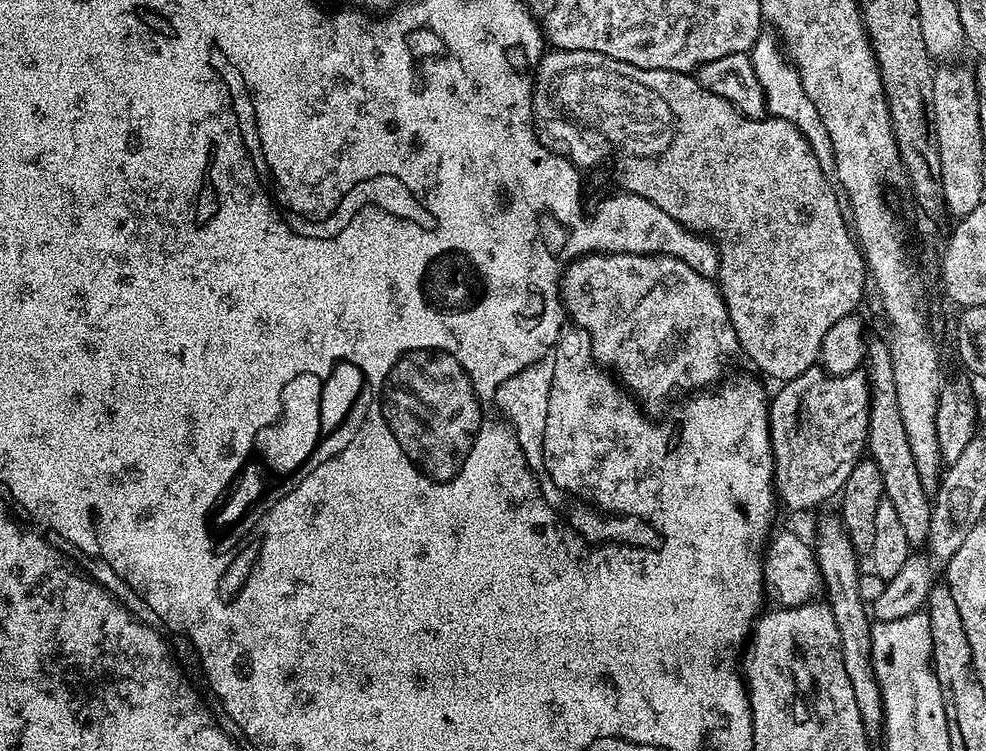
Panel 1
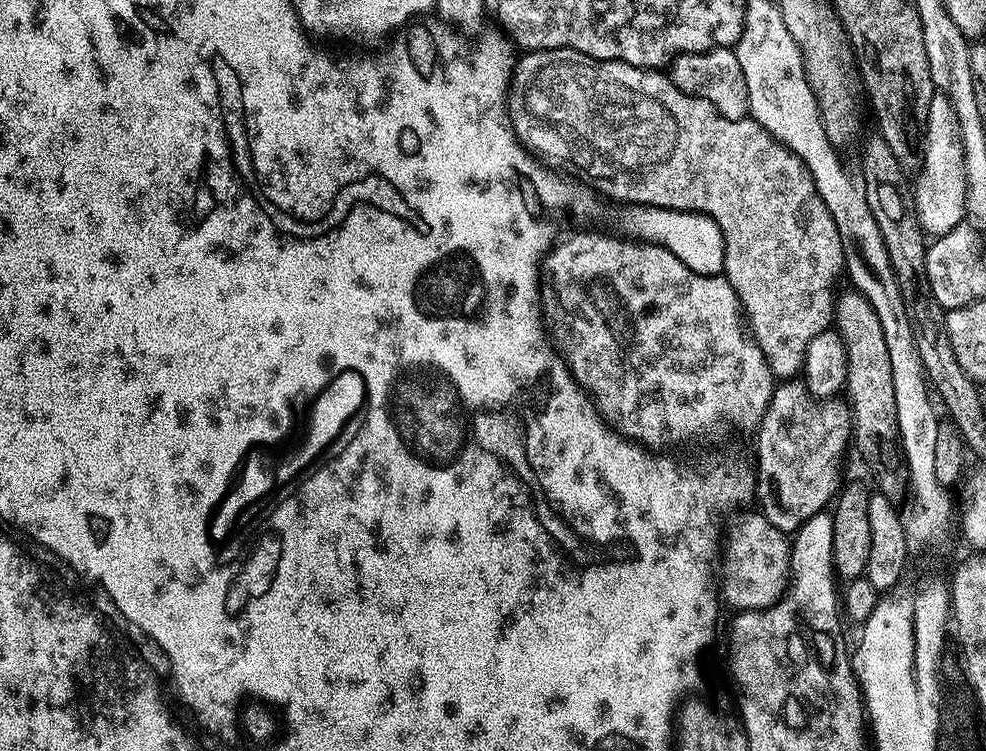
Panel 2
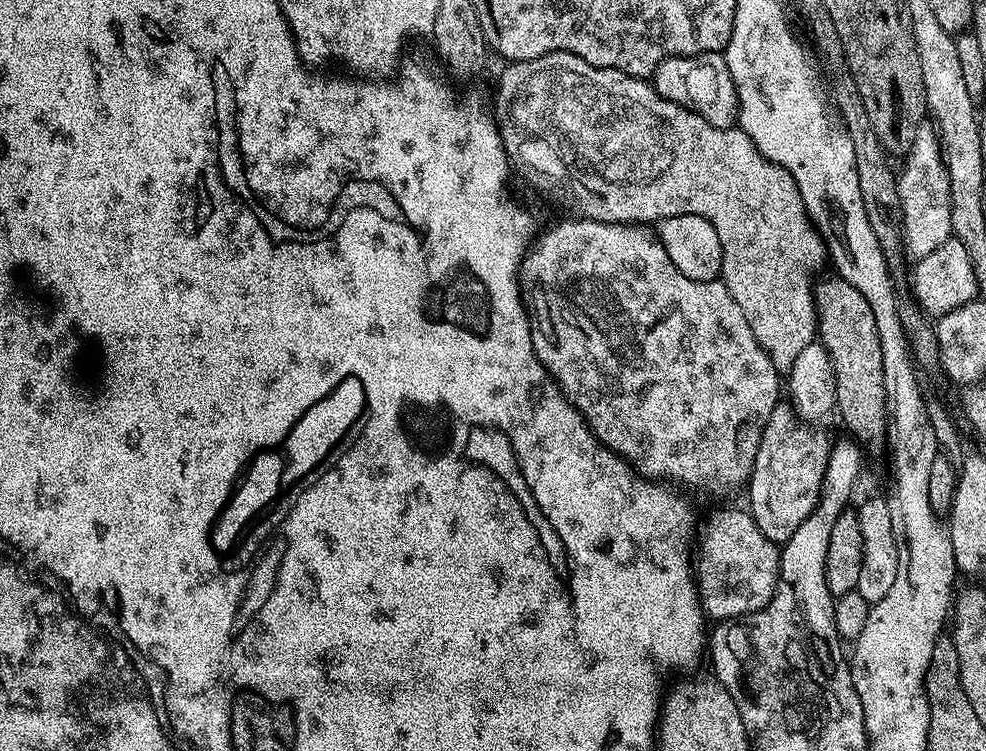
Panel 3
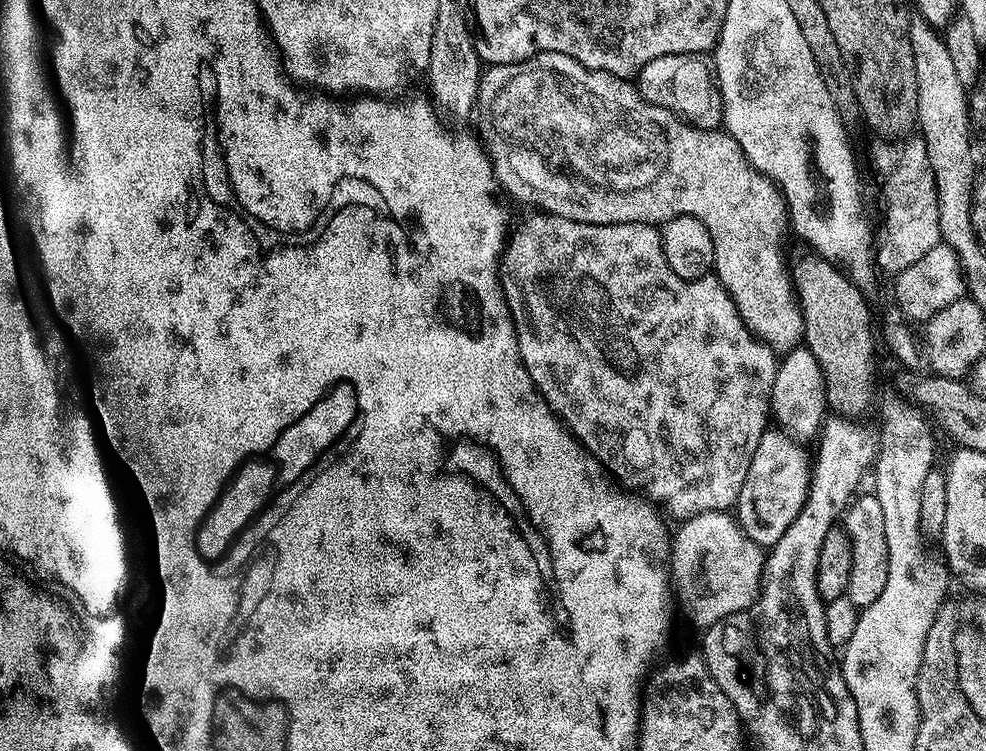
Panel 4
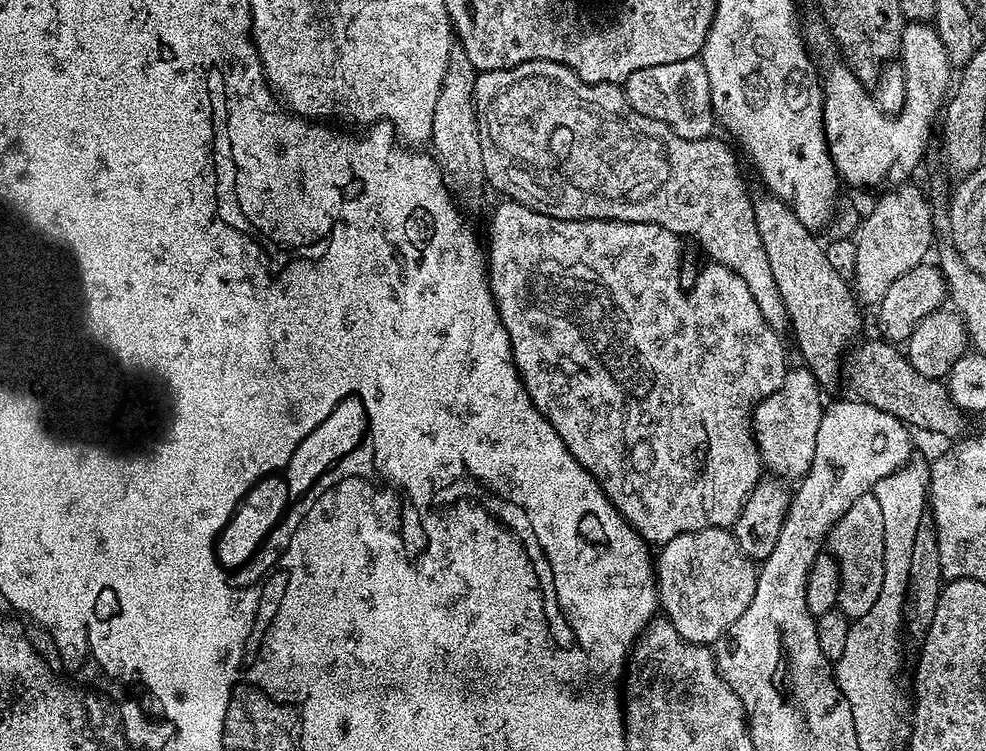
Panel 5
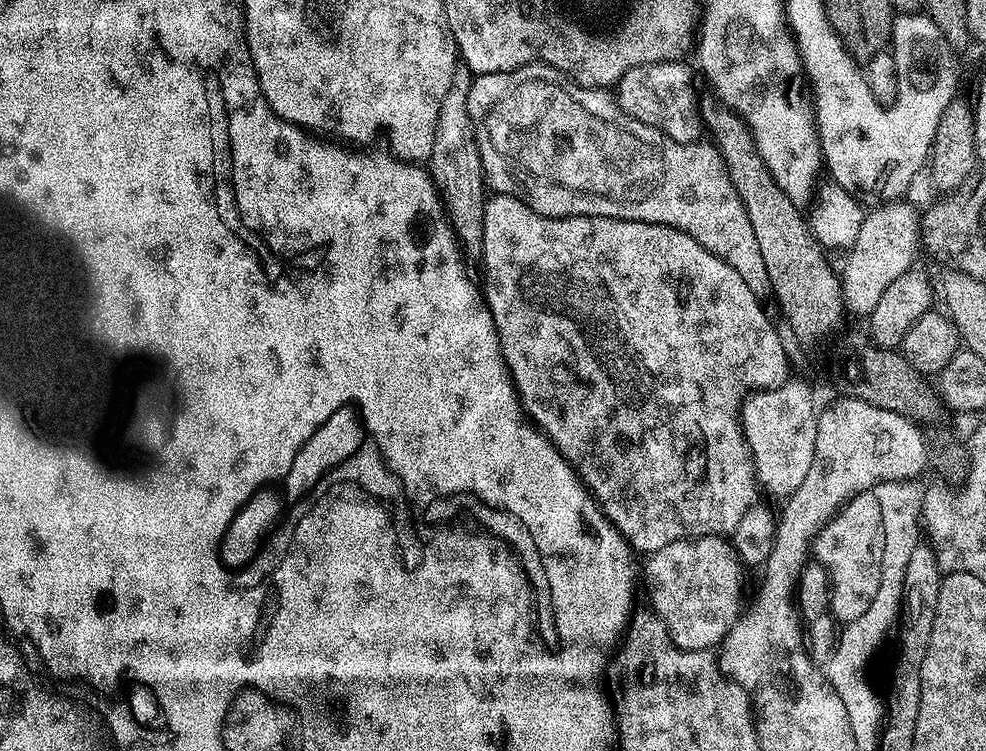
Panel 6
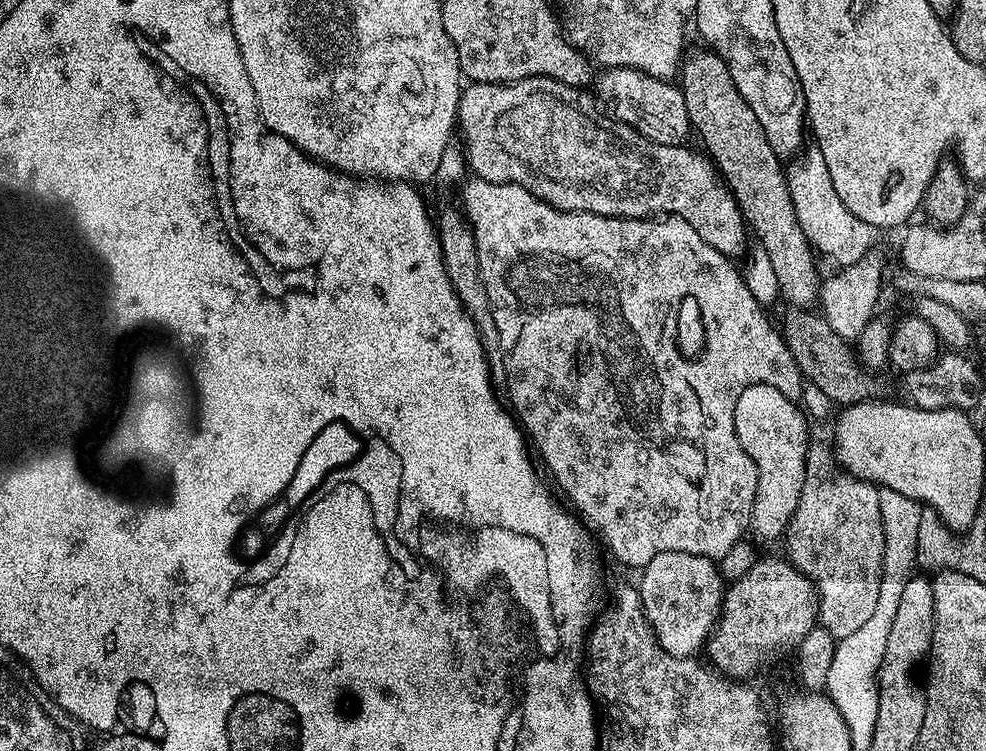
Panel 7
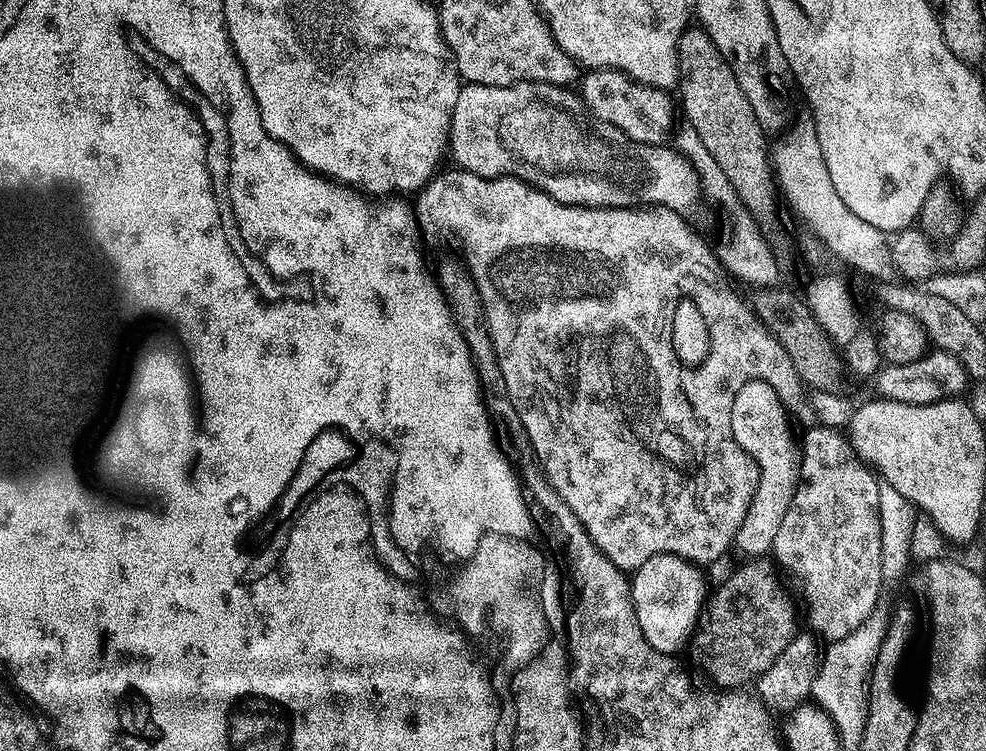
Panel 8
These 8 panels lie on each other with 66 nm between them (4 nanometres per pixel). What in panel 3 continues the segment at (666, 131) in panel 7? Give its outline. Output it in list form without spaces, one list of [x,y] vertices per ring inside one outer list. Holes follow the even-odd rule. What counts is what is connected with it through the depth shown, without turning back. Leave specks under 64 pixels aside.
[[[703,52],[701,56],[667,56],[656,67],[654,87],[667,100],[692,109],[716,128],[730,128],[737,123],[740,107],[736,87],[724,57],[719,52]]]

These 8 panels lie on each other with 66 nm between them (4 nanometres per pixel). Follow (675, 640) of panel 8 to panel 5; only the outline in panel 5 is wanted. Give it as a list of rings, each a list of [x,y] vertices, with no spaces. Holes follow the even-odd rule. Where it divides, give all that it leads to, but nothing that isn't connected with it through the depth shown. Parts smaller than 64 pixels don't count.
[[[703,528],[678,534],[678,538],[663,544],[659,552],[654,560],[654,571],[658,604],[663,615],[672,623],[674,630],[686,638],[686,642],[715,645],[728,628],[742,618],[742,610],[750,606],[756,589],[757,565],[740,549],[735,535],[726,528]]]

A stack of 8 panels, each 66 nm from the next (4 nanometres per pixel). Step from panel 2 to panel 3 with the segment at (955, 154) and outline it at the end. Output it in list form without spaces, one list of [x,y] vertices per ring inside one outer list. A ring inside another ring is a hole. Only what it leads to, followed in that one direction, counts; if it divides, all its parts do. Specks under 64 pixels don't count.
[[[931,127],[920,129],[916,141],[906,154],[904,173],[896,181],[896,195],[900,202],[898,220],[902,225],[902,248],[918,261],[926,254],[938,250],[952,236],[952,195],[950,178],[940,151],[940,137]]]

